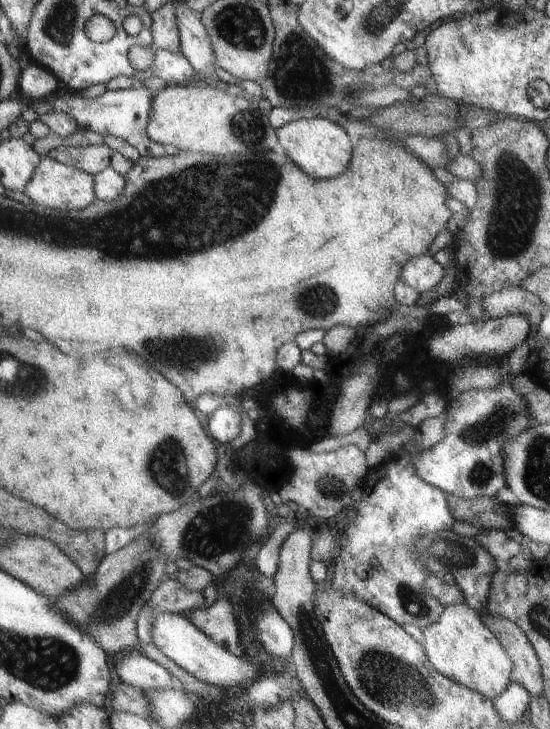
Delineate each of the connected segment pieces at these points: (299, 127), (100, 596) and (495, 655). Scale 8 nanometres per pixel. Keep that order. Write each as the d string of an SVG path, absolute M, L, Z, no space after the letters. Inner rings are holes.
M329 118L295 120L281 126L277 132L279 132L279 146L275 150L291 156L291 160L295 160L311 176L319 178L339 176L349 168L351 158L355 156L355 142L351 140L347 128Z
M141 534L115 554L109 554L107 560L103 560L91 586L85 582L83 588L55 602L67 610L67 618L71 618L71 622L75 622L83 632L93 634L95 640L99 640L101 646L115 656L139 646L139 616L155 592L167 584L169 578L173 578L165 574L167 564L169 556L165 556L147 534Z
M467 602L459 606L447 606L443 616L439 616L437 622L423 630L421 642L427 648L427 654L431 656L431 662L435 664L435 668L439 668L439 672L493 700L507 692L507 688L511 688L513 684L511 674L515 662L511 654L507 652L499 636L495 636L495 632L487 626L483 614L479 614Z

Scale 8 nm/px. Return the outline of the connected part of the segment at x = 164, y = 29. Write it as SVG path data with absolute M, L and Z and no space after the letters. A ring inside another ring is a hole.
M167 4L153 14L153 38L155 38L153 42L155 50L169 50L175 54L183 50L175 4Z

